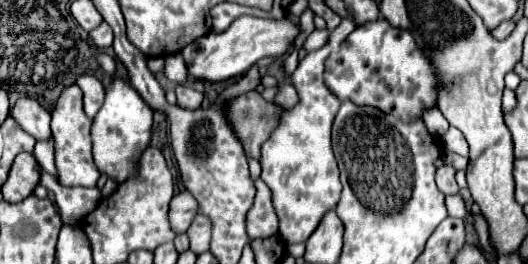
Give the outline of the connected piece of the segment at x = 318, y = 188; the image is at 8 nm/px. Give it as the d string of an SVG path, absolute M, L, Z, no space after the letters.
M342 18L340 26L330 32L328 42L316 50L306 54L306 58L292 72L294 88L298 90L300 102L286 110L280 118L280 126L272 132L272 136L262 146L262 180L272 190L274 208L280 218L280 236L284 242L296 244L306 242L310 234L316 230L320 218L332 210L340 198L340 180L338 166L330 146L330 132L334 116L340 108L340 100L324 86L324 62L332 50L336 50L346 36L356 28L356 22L348 22Z

